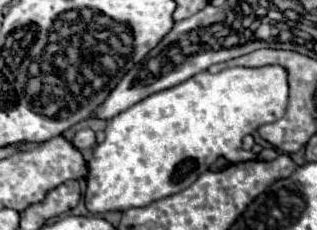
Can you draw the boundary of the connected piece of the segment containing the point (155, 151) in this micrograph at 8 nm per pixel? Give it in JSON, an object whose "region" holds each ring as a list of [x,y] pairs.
{"region":[[[269,64],[261,68],[227,68],[217,74],[199,72],[193,78],[147,96],[129,110],[107,120],[105,142],[97,144],[93,158],[89,160],[91,176],[87,180],[85,206],[89,212],[109,212],[109,210],[127,210],[141,208],[157,198],[177,194],[191,186],[219,156],[229,162],[247,162],[253,160],[253,152],[241,150],[241,140],[247,134],[253,134],[259,126],[277,122],[287,108],[289,84],[287,70],[279,64]]]}

